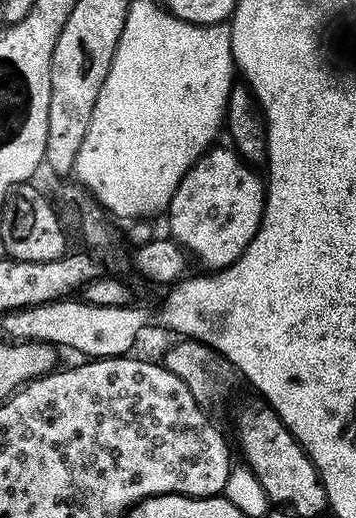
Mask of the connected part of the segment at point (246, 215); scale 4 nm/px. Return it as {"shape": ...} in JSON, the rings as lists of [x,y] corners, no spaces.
{"shape":[[[211,149],[199,158],[198,163],[185,176],[176,188],[168,207],[170,214],[169,237],[183,251],[194,253],[203,262],[207,271],[222,270],[231,266],[248,248],[248,244],[256,236],[258,226],[262,222],[264,205],[264,182],[253,174],[251,167],[238,157],[233,149]]]}

